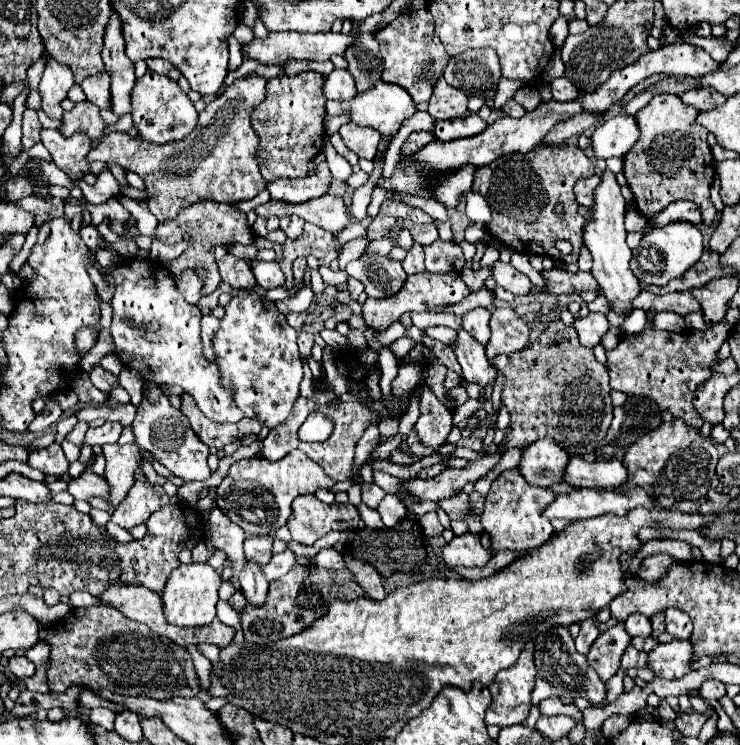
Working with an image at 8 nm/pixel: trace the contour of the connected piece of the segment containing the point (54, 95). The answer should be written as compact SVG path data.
M49 58L45 64L45 72L39 82L39 92L43 96L41 108L51 120L61 120L63 108L61 102L67 98L67 92L73 86L73 74L65 64L59 64L57 60Z

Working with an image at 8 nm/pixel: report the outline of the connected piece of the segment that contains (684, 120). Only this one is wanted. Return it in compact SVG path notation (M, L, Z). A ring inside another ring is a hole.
M659 94L655 96L643 110L639 110L635 114L635 120L639 124L641 136L635 142L635 146L625 154L625 168L623 174L629 182L629 188L633 192L635 198L635 208L647 216L653 218L657 212L661 212L661 208L669 206L671 202L677 200L691 200L695 202L699 208L703 208L703 222L711 224L717 210L709 198L709 188L711 182L715 178L715 166L713 166L713 152L707 144L707 132L705 128L701 128L699 124L695 124L695 118L699 116L697 108L693 108L691 104L685 104L683 100L679 100L679 96L673 94Z

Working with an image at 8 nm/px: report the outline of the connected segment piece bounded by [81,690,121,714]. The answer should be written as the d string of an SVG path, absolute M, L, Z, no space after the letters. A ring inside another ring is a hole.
M81 690L81 704L83 704L83 708L87 708L87 710L91 710L91 708L95 708L95 706L105 706L105 708L113 710L115 714L119 714L119 712L121 712L121 708L117 708L117 704L115 704L115 702L103 700L101 696L93 694L91 690Z

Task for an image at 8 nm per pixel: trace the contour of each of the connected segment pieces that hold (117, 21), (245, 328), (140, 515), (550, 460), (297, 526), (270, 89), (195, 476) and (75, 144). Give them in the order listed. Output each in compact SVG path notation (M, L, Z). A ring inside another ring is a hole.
M113 12L107 28L105 28L105 46L103 46L103 62L111 76L111 110L117 116L131 112L131 92L135 84L133 62L125 56L121 18Z
M235 296L225 310L227 314L213 338L223 382L235 386L235 404L247 418L267 422L269 428L275 428L287 420L299 396L303 364L297 348L297 332L273 302L259 296Z
M143 472L135 474L137 482L129 490L129 496L121 500L121 504L115 508L111 522L119 524L125 530L131 530L137 524L143 524L149 520L149 516L159 510L159 496L153 492L153 488L147 484Z
M543 438L523 450L523 460L519 464L519 470L529 484L549 488L561 482L569 458L571 456L555 440Z
M305 494L293 500L293 514L287 520L287 528L295 542L313 546L327 532L361 530L365 524L351 502L323 504L313 494Z
M303 72L297 76L277 76L267 80L267 100L261 102L251 116L251 124L255 128L255 132L261 136L261 144L259 144L259 170L263 174L263 178L269 180L277 180L277 178L299 178L299 176L307 176L307 164L309 160L321 152L323 148L323 136L325 136L325 126L323 126L323 118L325 118L325 96L323 96L323 76L317 72Z
M145 384L147 386L147 398L139 404L137 408L137 418L133 422L133 432L135 432L135 444L141 450L149 450L155 454L155 458L171 470L175 476L183 478L185 482L195 482L195 480L207 480L211 476L211 470L207 466L207 456L209 448L195 436L195 432L189 426L189 420L181 414L181 410L175 410L167 394L163 392L161 386L157 384Z
M43 130L41 142L53 156L53 162L71 178L81 180L85 174L91 174L87 154L91 150L91 140L83 132L73 136L61 136L57 130Z

